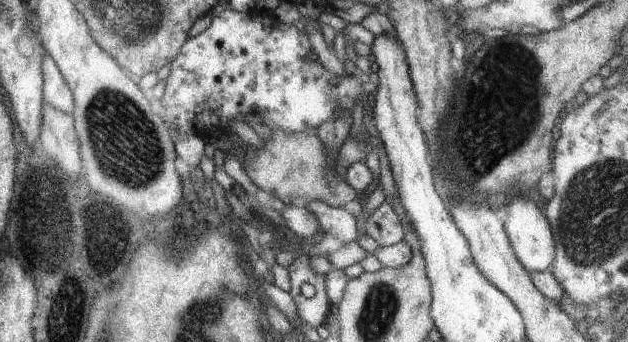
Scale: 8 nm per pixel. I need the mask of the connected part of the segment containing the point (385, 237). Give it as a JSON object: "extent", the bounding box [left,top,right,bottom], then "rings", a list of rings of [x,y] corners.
{"extent":[365,200,405,247],"rings":[[[386,200],[369,216],[365,228],[379,247],[394,245],[405,236],[399,216]]]}

